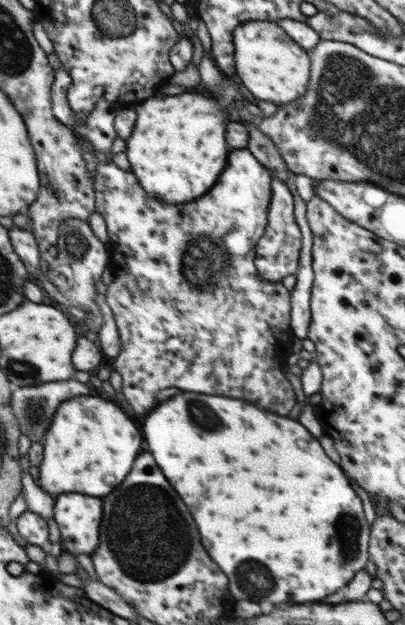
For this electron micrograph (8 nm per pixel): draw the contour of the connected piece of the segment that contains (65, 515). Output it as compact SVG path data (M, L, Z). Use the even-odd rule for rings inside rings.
M70 493L55 498L53 519L70 554L92 555L97 550L102 518L103 504L98 497Z

